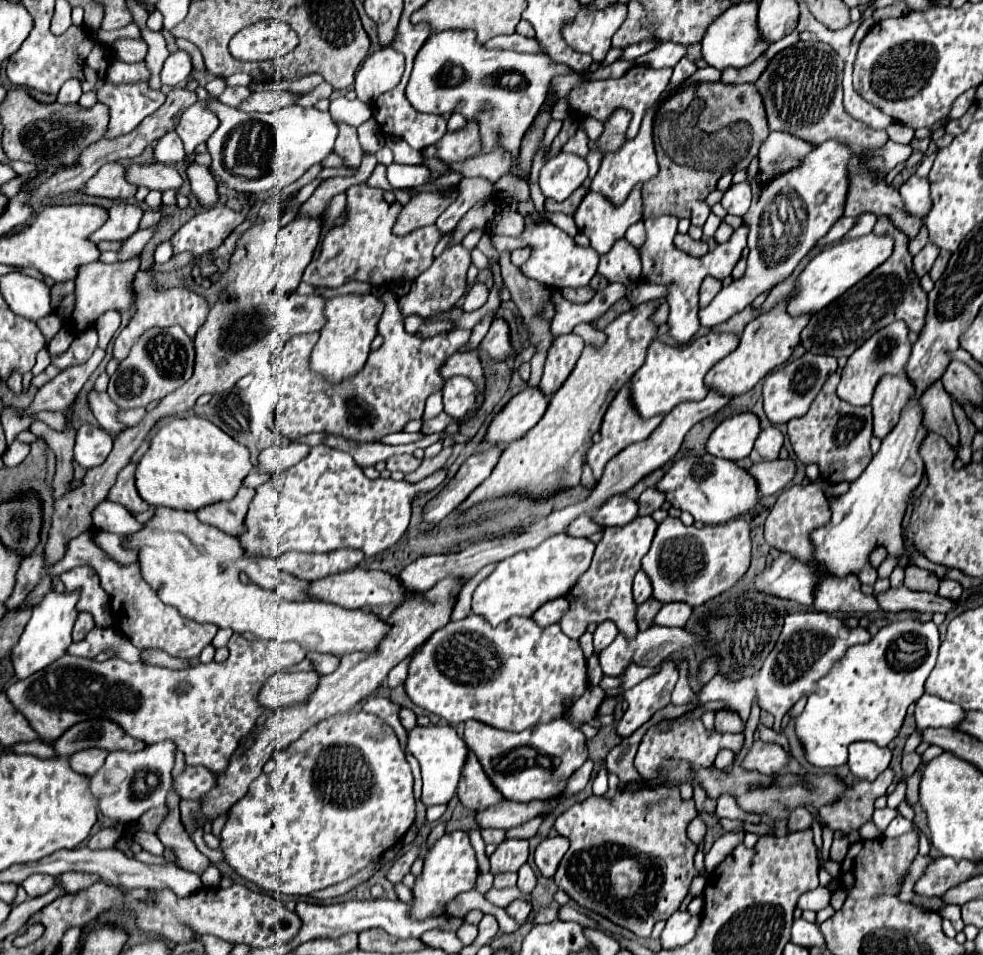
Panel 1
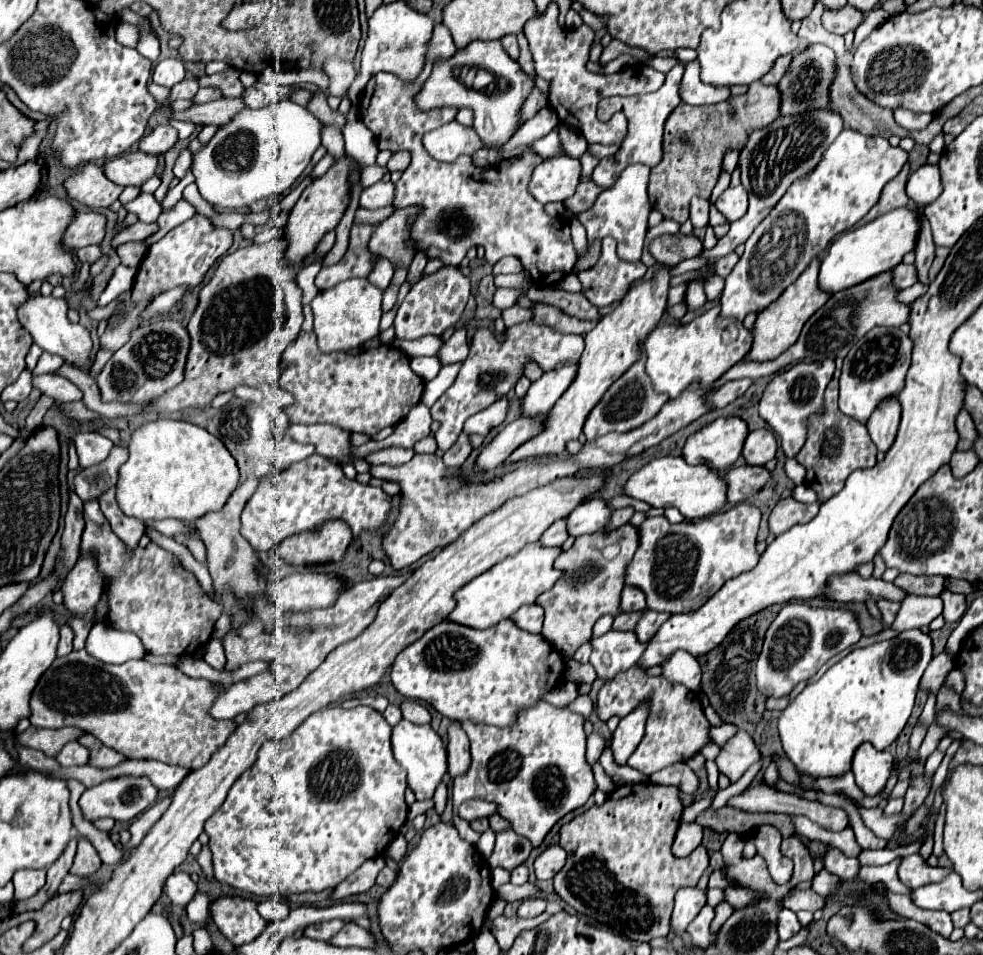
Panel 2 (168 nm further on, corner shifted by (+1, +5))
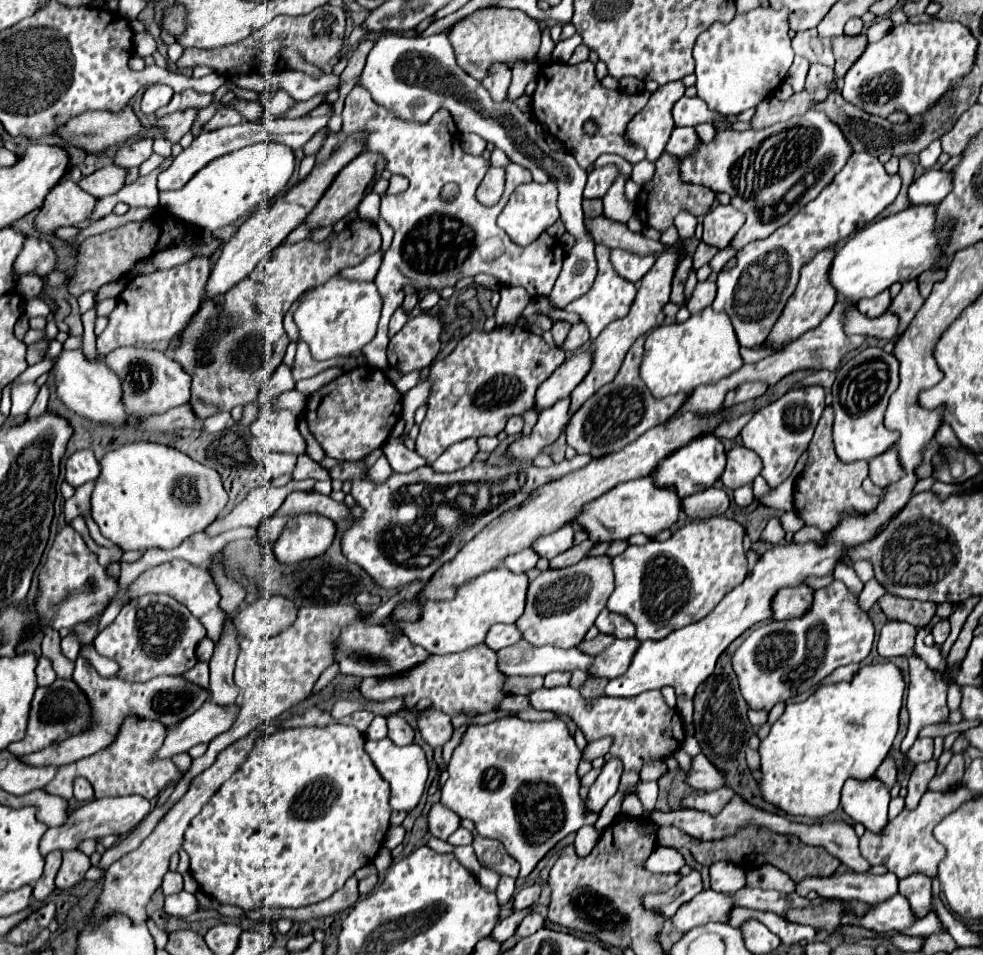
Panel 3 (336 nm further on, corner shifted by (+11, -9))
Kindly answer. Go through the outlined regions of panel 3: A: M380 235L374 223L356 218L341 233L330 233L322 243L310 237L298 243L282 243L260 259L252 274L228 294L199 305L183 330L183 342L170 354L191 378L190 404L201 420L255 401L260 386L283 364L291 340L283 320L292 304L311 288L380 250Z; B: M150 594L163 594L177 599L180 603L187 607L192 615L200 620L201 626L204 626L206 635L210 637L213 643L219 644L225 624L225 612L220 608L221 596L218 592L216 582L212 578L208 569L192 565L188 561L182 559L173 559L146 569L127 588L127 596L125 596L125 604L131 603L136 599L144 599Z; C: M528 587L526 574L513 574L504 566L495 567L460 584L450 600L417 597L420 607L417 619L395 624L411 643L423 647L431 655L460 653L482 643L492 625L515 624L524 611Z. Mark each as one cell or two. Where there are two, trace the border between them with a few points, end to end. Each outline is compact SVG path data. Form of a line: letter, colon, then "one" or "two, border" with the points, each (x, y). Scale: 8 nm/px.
A: one
B: one
C: one

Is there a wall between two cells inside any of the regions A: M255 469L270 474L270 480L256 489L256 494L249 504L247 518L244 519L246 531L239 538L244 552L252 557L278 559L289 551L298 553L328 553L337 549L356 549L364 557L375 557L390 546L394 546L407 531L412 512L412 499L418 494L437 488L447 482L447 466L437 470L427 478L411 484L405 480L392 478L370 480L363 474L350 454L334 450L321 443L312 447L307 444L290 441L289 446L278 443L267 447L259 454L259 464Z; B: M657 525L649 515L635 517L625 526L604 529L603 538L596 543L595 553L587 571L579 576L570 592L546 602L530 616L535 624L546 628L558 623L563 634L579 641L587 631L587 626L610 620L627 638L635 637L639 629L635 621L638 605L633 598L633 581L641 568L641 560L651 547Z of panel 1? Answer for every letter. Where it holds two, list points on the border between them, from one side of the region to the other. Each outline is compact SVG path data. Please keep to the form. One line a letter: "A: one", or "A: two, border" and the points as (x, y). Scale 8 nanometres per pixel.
A: two, border (310, 447), (309, 452), (299, 461), (282, 472), (271, 475)
B: two, border (562, 597), (567, 601), (568, 607), (558, 620), (558, 623)

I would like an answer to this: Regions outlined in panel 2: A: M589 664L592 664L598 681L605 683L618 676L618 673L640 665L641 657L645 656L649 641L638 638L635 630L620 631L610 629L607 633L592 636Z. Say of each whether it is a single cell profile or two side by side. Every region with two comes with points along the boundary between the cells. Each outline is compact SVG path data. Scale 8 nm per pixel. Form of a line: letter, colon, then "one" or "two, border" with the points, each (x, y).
A: one

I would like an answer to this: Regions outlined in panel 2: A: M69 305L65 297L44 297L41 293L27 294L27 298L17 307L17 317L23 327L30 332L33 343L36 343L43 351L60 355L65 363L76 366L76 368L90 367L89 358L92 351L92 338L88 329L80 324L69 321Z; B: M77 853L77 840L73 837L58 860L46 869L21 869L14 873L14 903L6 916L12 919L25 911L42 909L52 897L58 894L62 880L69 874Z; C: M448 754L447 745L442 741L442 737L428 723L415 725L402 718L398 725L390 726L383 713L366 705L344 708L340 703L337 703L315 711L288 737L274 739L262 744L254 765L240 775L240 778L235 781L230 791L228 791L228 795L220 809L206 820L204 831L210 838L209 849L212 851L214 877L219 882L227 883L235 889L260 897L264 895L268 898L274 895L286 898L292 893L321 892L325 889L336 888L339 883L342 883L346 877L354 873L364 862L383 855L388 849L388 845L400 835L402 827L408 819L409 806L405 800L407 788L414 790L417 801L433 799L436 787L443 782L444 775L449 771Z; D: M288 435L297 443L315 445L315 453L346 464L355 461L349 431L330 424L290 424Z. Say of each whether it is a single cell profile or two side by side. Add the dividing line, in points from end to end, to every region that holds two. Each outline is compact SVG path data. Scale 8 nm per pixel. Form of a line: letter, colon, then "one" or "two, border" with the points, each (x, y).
A: one
B: two, border (47, 870), (44, 883), (37, 892), (26, 898), (14, 901)
C: two, border (393, 726), (390, 733), (392, 753), (394, 759), (405, 769), (408, 787)
D: one

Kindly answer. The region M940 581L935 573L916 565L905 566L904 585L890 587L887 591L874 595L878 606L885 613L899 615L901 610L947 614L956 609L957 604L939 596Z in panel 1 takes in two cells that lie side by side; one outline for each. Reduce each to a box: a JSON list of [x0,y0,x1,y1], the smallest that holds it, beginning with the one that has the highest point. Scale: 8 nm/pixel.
[[904,565,940,593],[874,585,957,615]]

